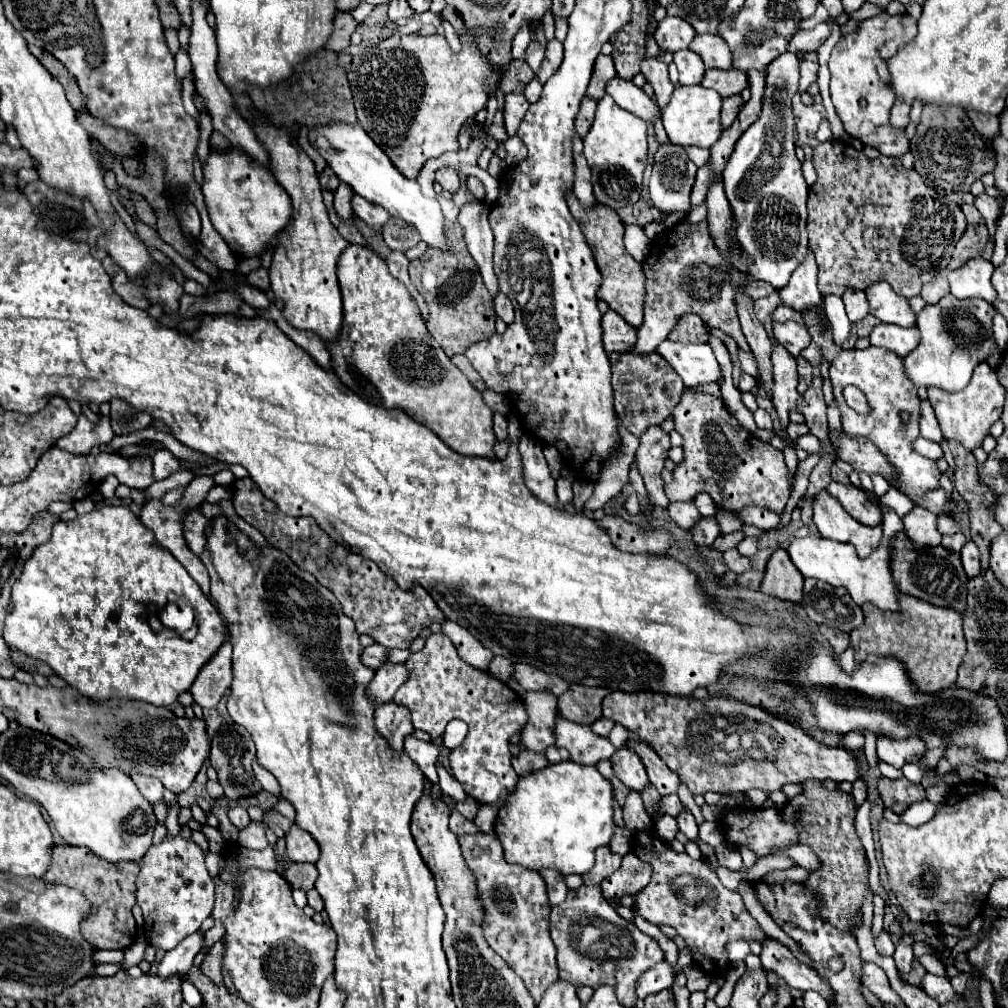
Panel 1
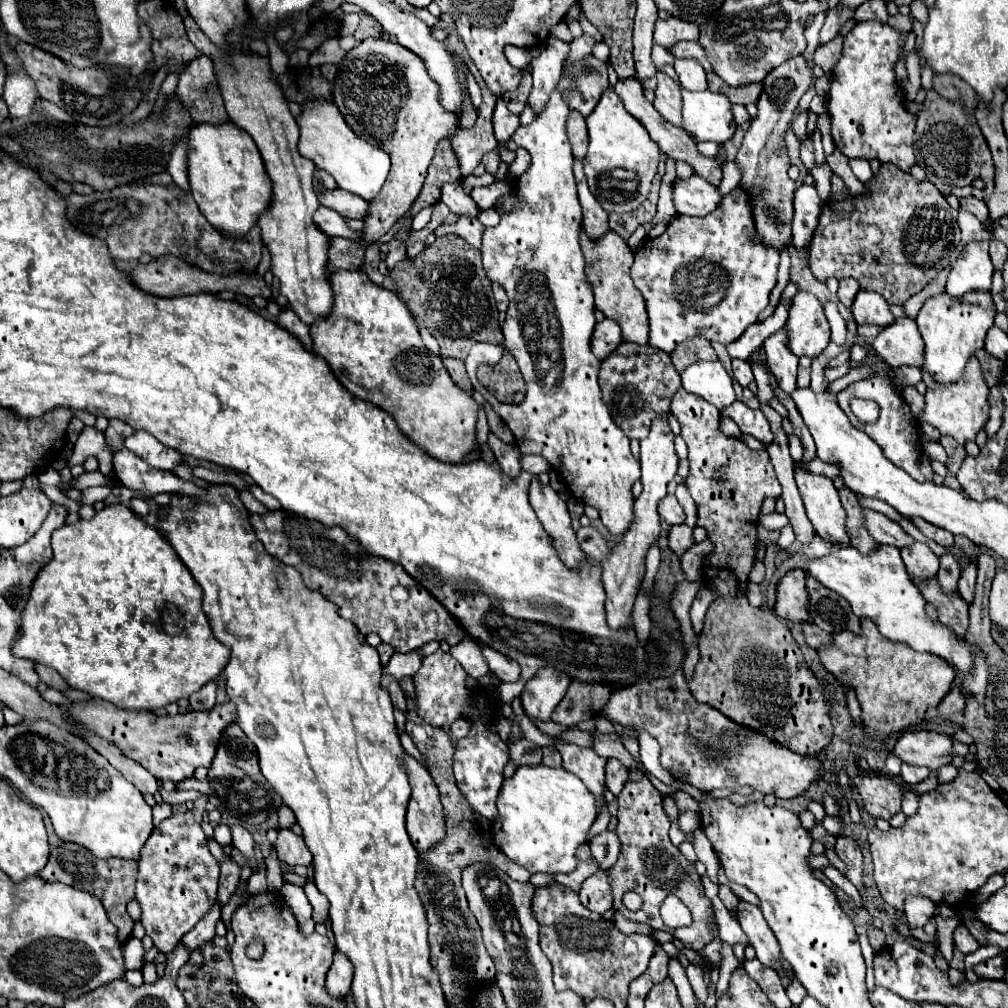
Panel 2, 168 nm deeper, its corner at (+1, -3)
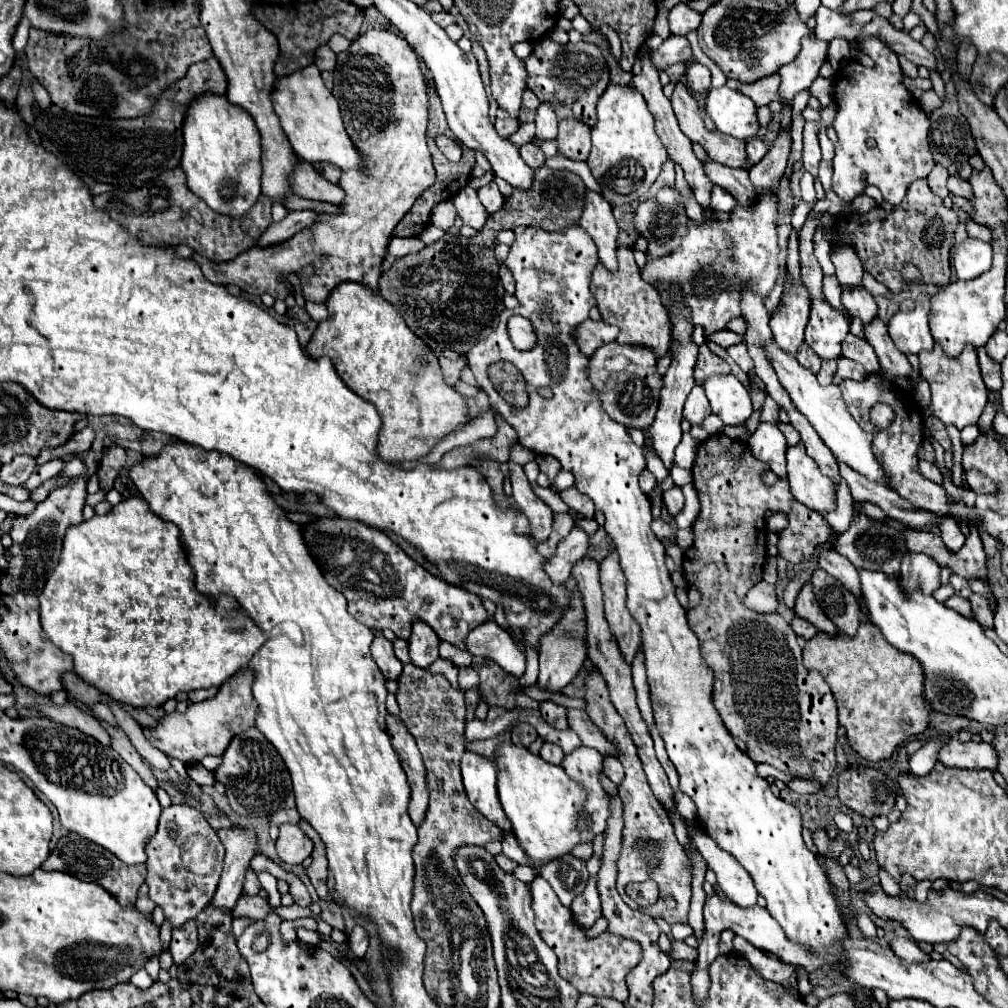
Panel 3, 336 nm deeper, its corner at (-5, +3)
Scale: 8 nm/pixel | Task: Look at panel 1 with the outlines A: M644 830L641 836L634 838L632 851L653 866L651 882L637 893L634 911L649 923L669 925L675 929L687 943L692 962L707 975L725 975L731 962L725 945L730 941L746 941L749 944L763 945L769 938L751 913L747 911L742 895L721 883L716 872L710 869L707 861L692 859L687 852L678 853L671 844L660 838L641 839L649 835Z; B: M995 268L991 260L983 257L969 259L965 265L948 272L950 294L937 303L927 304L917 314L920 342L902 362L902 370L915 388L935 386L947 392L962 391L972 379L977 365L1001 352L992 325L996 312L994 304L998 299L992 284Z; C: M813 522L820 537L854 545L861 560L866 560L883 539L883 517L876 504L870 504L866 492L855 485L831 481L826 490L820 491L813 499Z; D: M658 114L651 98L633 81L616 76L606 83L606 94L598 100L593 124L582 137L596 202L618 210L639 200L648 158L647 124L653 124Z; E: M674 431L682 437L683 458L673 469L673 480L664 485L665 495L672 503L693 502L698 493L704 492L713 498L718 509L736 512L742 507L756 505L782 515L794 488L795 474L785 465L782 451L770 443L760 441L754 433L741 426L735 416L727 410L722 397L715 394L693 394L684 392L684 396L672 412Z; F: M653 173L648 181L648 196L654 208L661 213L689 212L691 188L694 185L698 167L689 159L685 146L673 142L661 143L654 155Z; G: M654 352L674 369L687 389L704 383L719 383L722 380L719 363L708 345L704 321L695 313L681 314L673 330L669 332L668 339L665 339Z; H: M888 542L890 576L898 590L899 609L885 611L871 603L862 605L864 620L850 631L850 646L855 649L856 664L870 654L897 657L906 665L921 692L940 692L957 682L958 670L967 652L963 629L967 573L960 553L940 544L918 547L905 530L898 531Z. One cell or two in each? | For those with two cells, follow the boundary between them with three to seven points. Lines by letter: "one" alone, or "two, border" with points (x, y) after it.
A: one
B: two, border (950, 294), (965, 298), (977, 297), (993, 304)
C: two, border (825, 490), (851, 515), (864, 524), (872, 526), (880, 522), (882, 523)
D: two, border (606, 94), (621, 107), (648, 122)
E: one
F: one
G: two, border (668, 339), (688, 341), (707, 342)
H: two, border (898, 592), (916, 596), (933, 604), (954, 608), (962, 614)

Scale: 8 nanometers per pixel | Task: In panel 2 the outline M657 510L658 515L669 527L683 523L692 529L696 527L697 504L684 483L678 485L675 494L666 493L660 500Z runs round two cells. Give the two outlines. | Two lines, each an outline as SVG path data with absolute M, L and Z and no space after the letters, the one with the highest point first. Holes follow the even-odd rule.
M684 483L678 485L675 496L678 503L680 503L680 506L682 506L682 509L684 509L684 513L686 513L684 524L693 529L696 527L697 521L697 504L695 504L694 499L692 499L692 496Z
M668 494L662 498L657 508L658 515L663 521L666 521L669 527L680 525L685 522L686 513L678 503L675 494Z

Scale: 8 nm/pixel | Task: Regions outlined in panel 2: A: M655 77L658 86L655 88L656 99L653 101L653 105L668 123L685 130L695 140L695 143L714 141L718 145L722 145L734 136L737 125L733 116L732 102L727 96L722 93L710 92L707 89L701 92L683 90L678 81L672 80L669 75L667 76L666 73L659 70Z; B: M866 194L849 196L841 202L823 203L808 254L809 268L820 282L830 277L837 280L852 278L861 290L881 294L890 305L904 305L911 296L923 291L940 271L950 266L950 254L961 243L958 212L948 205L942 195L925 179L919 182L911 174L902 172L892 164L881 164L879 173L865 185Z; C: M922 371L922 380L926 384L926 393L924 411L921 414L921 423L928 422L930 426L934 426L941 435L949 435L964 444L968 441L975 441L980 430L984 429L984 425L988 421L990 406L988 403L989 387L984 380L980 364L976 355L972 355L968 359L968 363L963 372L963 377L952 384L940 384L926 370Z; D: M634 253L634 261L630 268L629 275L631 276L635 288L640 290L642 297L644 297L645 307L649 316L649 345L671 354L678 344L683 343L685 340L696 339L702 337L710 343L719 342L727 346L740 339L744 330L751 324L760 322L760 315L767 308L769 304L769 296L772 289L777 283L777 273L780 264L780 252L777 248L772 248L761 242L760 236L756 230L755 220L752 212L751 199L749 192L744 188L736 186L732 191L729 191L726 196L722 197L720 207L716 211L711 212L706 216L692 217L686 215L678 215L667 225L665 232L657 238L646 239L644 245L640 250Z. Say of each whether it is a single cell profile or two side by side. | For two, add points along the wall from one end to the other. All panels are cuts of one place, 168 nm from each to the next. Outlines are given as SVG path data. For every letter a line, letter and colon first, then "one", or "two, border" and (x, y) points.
A: two, border (681, 89), (681, 109), (683, 128)
B: one
C: one
D: one

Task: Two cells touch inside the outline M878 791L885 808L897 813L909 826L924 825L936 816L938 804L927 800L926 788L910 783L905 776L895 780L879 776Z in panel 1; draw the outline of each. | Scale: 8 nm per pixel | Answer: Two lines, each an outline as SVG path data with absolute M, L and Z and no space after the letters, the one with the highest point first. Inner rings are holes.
M879 776L878 791L885 808L891 809L899 816L909 808L909 805L927 800L926 788L910 783L905 776L895 780Z
M918 801L916 804L909 805L909 808L901 813L901 822L913 827L924 825L936 816L937 808L938 804L932 801Z

